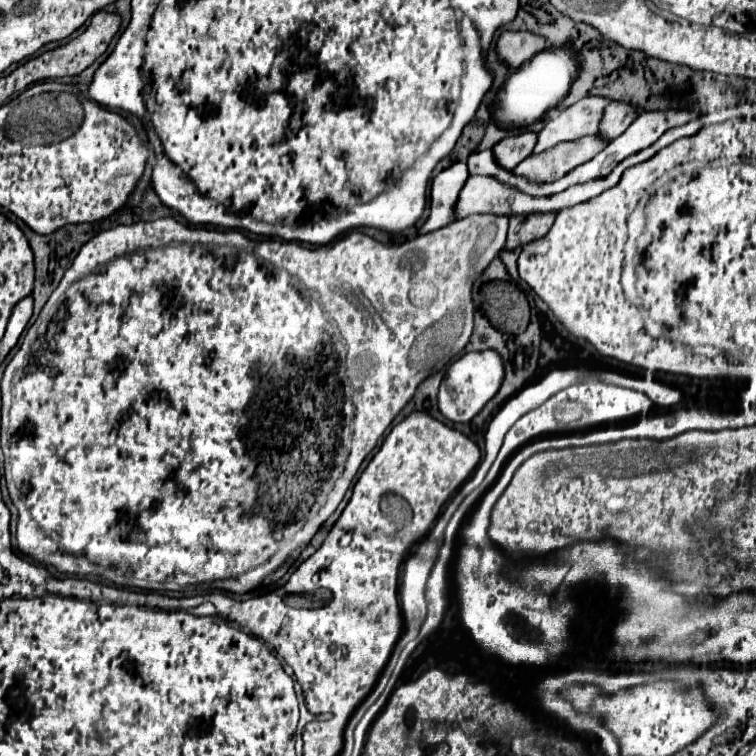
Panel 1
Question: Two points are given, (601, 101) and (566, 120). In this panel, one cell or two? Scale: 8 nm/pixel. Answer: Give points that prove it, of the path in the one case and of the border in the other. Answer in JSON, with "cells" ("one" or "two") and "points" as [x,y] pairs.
{"cells":"one","points":[[576,108]]}

